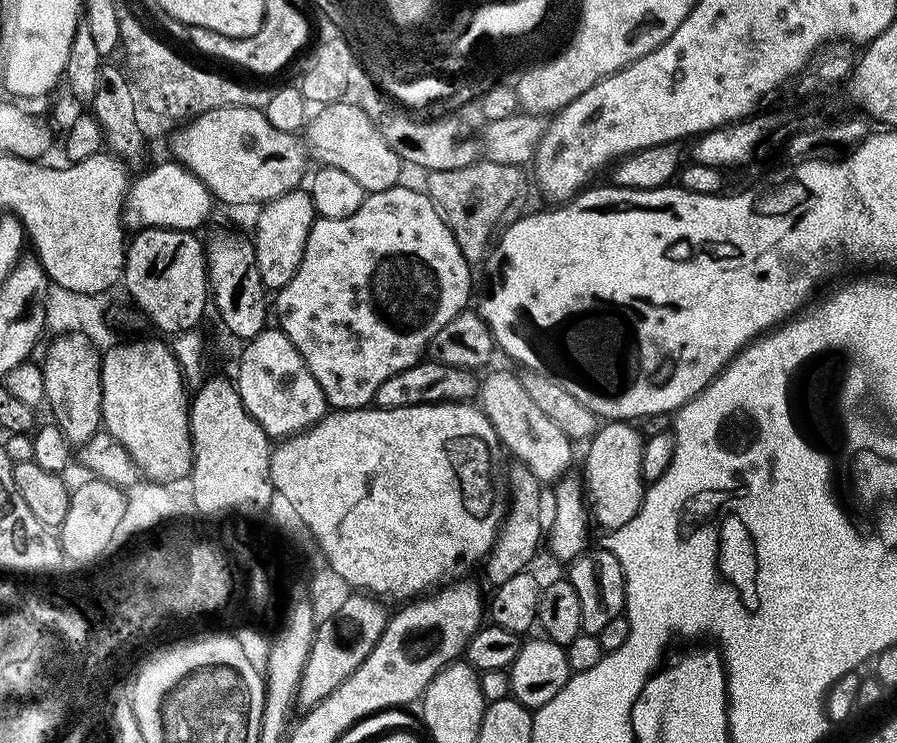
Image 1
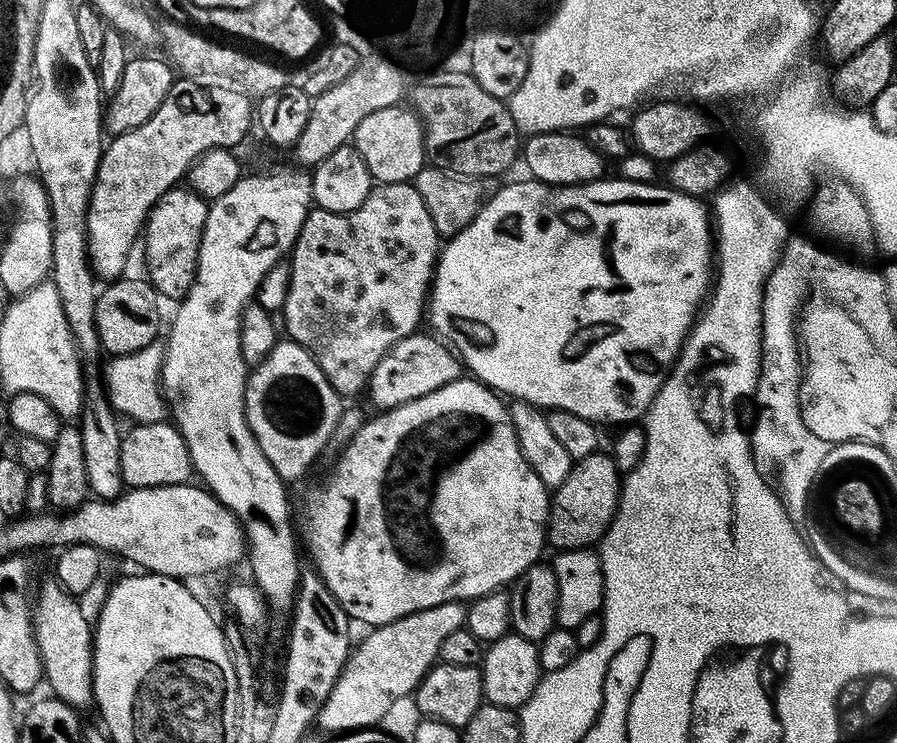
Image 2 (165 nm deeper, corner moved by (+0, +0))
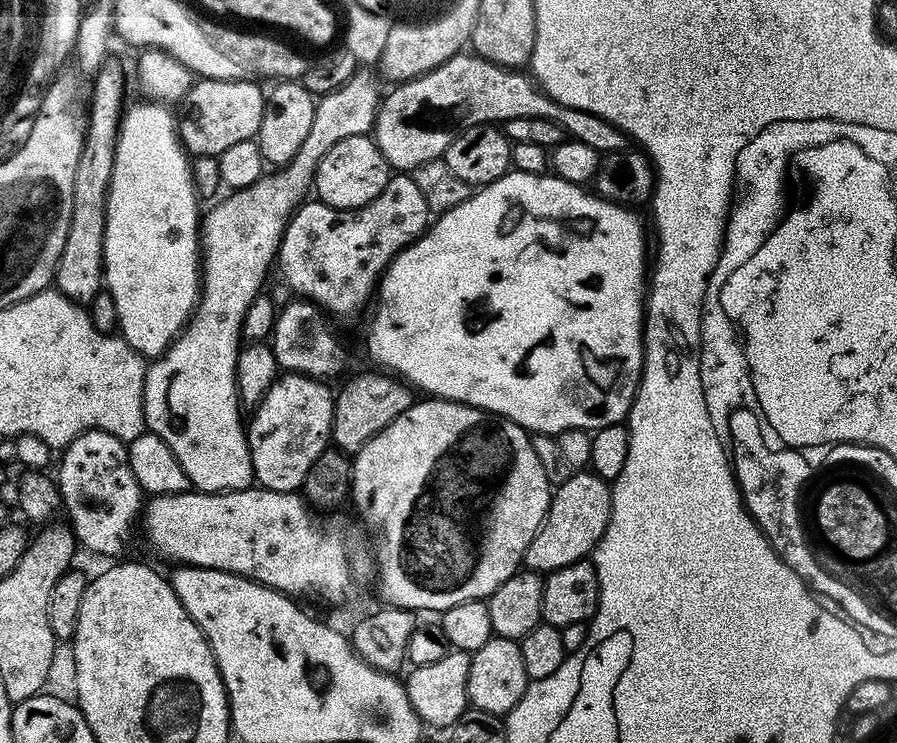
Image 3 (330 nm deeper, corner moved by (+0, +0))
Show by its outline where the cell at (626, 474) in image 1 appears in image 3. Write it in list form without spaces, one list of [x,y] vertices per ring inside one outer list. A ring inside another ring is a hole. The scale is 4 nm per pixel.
[[[591,470],[573,471],[570,479],[555,485],[552,501],[548,503],[548,514],[524,551],[523,567],[547,574],[591,557],[610,522],[611,513],[612,489],[609,481]]]

